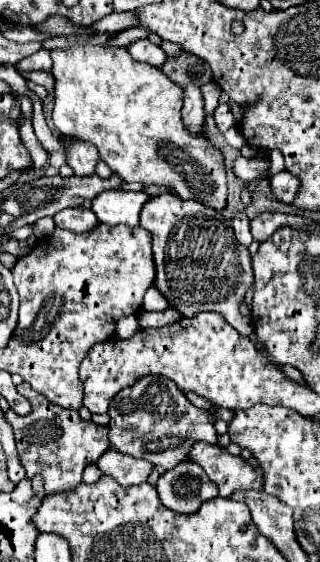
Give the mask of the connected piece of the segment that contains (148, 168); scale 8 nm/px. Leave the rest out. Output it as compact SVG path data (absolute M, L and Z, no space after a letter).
M72 46L72 48L66 48L66 50L52 50L52 74L54 74L54 112L52 112L52 118L54 118L54 124L56 128L62 132L62 134L70 134L70 136L76 136L80 140L86 140L86 142L92 142L98 152L100 152L100 160L104 160L114 174L118 174L122 180L126 182L140 182L140 184L156 184L156 186L166 186L172 194L176 194L178 198L182 200L196 200L196 202L202 202L204 206L210 206L218 212L222 212L226 208L226 198L228 198L228 188L226 188L226 166L224 166L224 156L222 152L202 134L190 134L190 130L186 130L184 122L182 122L182 88L174 82L170 82L160 68L154 68L150 64L144 64L144 62L136 62L132 60L132 56L128 54L126 48L108 48L108 46Z

